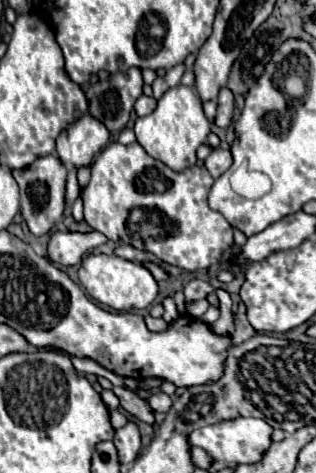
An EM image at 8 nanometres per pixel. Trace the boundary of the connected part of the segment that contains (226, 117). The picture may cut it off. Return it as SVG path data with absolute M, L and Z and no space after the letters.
M222 88L218 96L218 114L216 114L216 126L228 128L234 116L234 96L230 88Z

